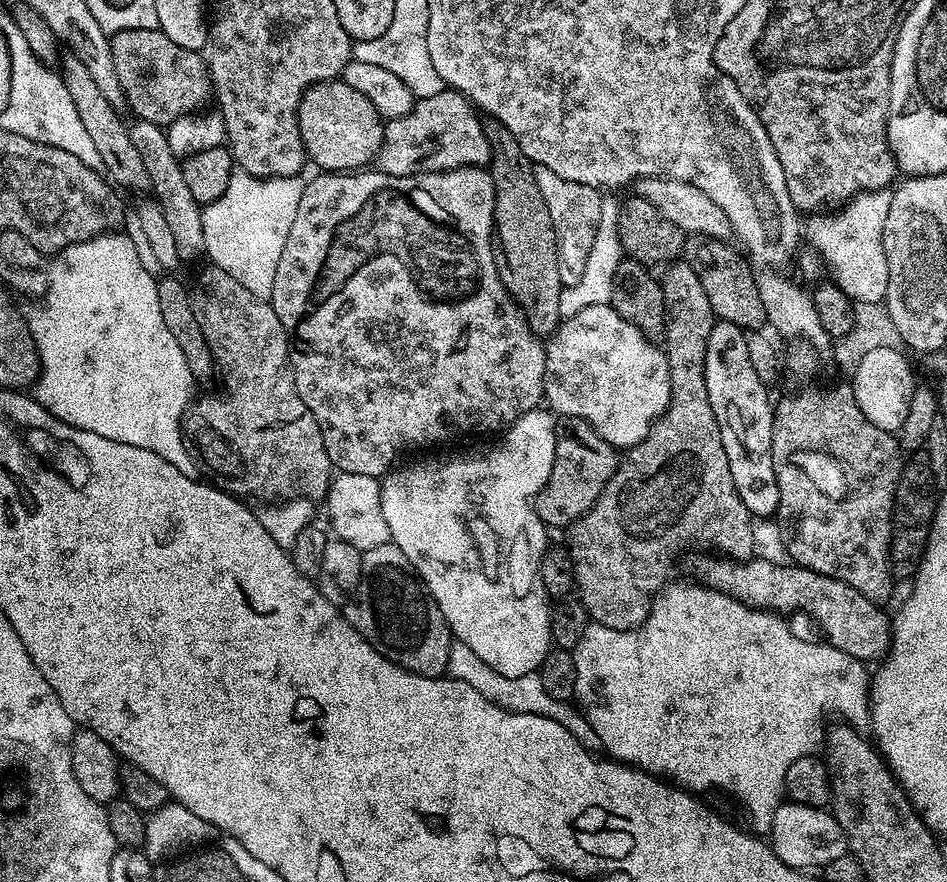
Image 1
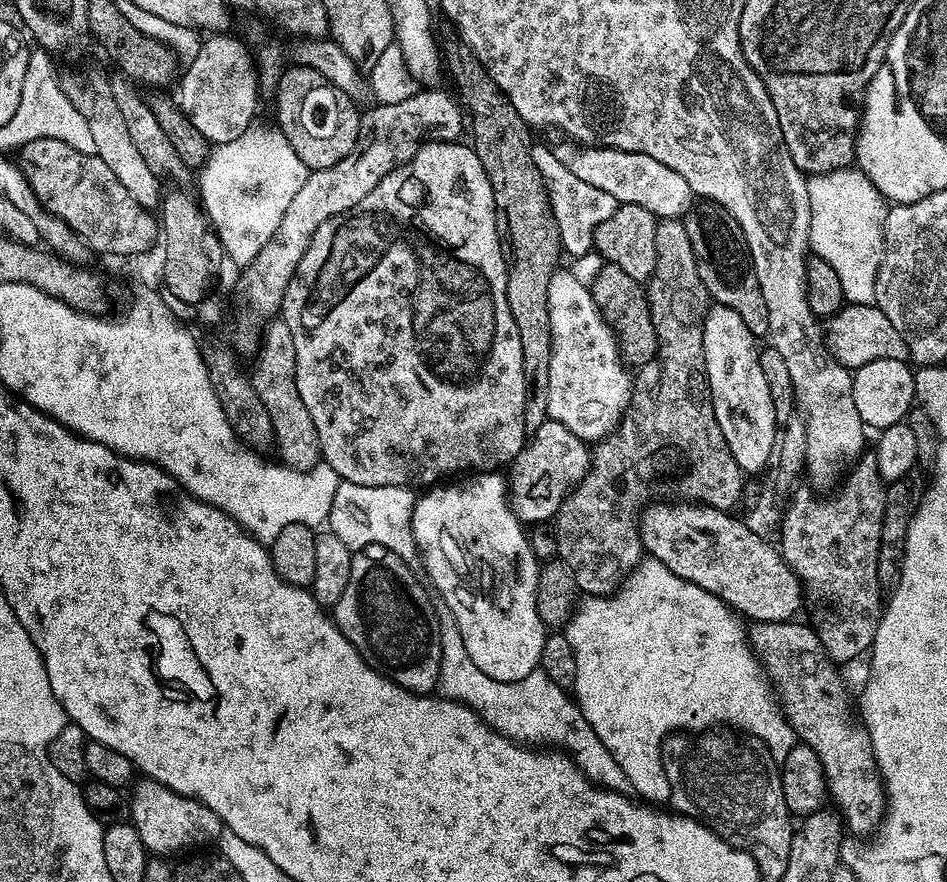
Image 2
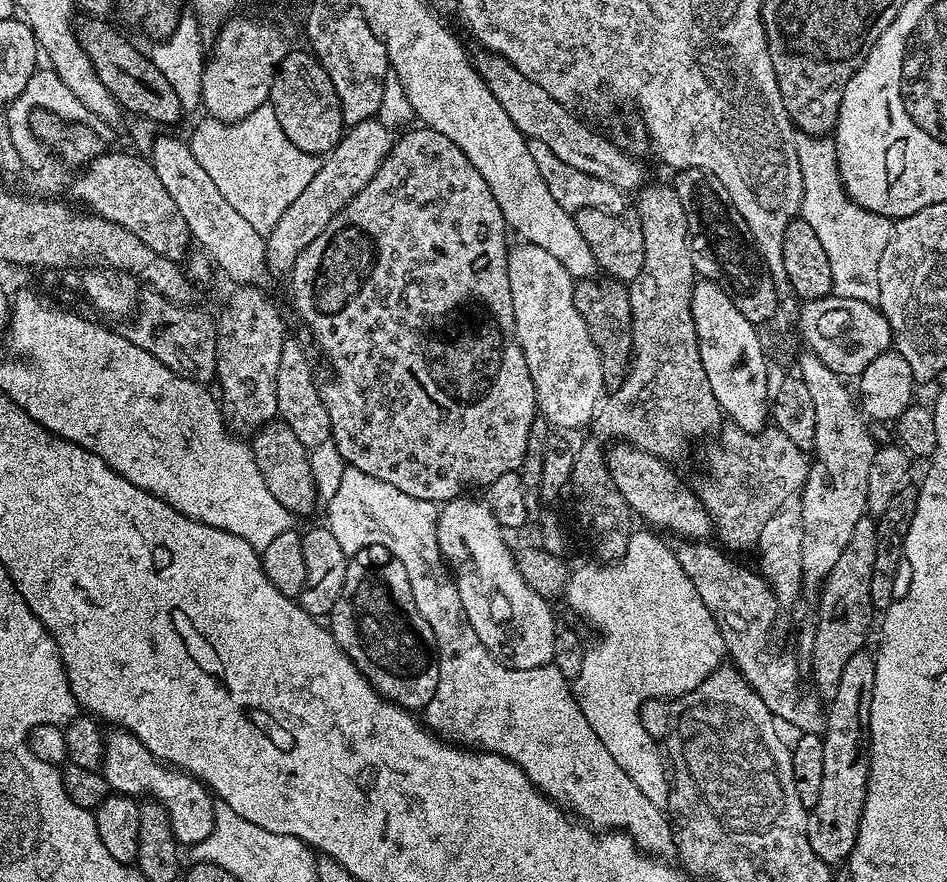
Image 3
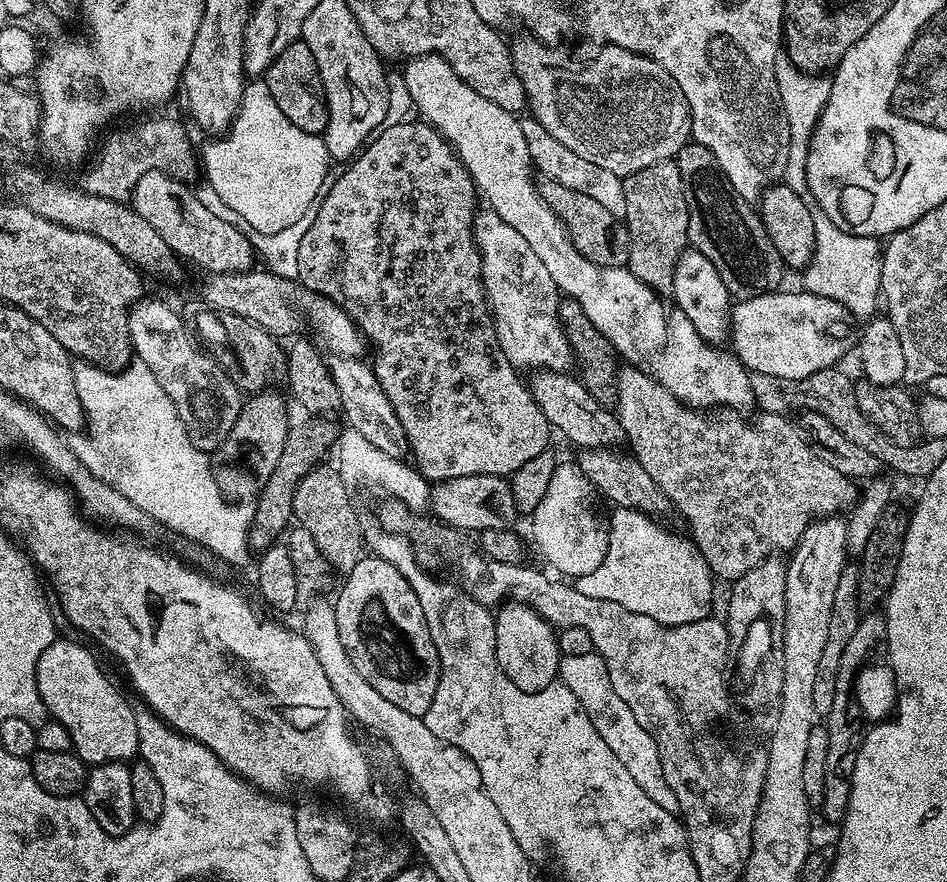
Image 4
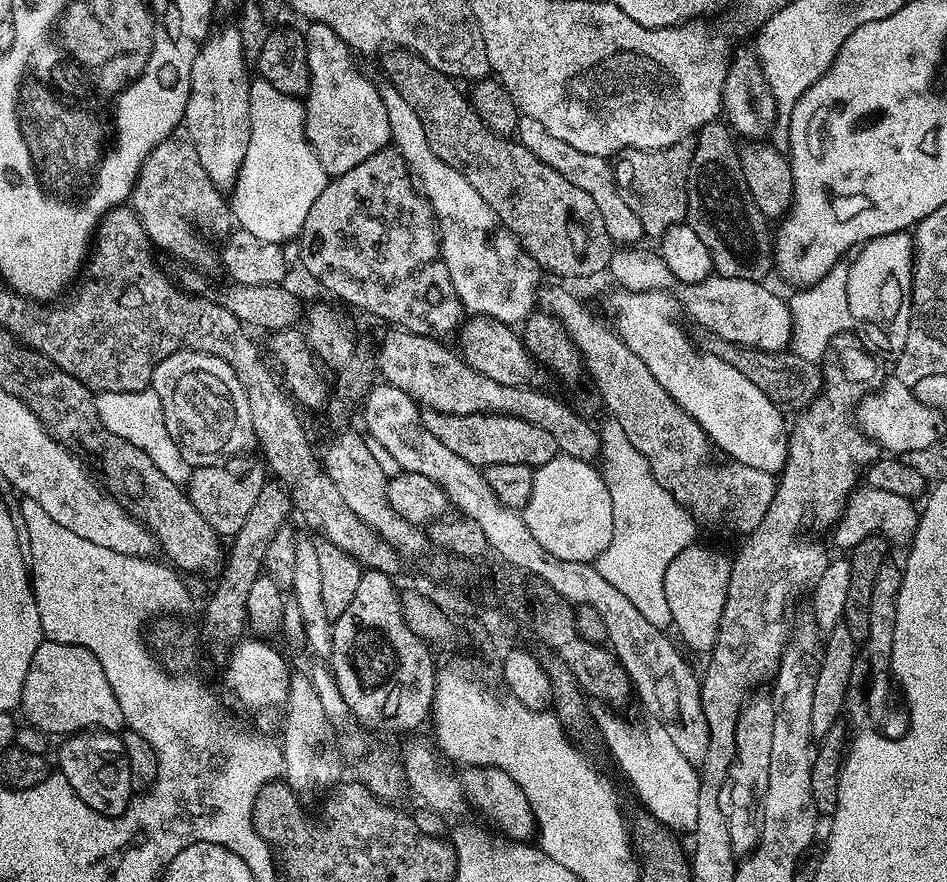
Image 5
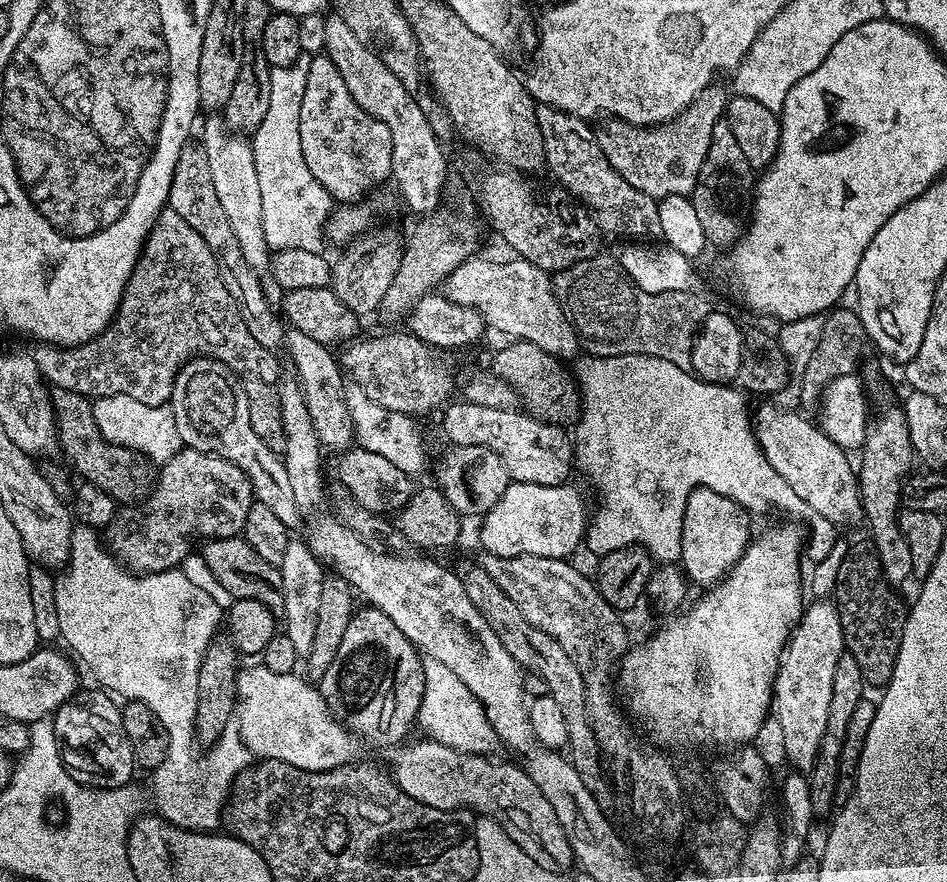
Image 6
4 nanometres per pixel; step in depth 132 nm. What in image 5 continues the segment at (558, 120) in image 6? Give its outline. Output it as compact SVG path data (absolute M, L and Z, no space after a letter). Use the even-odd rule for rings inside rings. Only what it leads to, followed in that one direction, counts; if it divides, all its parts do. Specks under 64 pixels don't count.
M520 116L517 119L514 136L522 146L526 146L526 150L530 150L530 154L534 154L534 158L542 158L542 162L546 162L546 166L558 170L558 174L562 174L562 178L574 182L574 186L586 190L586 194L590 194L590 198L594 198L598 210L602 210L602 218L606 221L606 230L610 233L613 245L636 246L645 239L642 222L638 218L638 214L634 214L634 210L630 210L630 206L626 206L626 198L622 198L616 185L613 165L605 157L582 154L582 150L574 150L574 146L569 146L566 142L554 138L554 134L550 134L550 130L546 130L546 126L542 126L535 118L529 116Z

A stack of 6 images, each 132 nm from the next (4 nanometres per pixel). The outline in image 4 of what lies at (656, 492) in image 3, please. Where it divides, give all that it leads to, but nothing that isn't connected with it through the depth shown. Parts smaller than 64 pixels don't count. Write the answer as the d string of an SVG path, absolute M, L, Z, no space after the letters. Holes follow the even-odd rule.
M543 370L537 371L533 376L536 377L530 380L530 387L534 402L538 402L549 425L555 431L557 428L570 443L577 444L577 449L615 449L625 443L626 437L620 425L620 417L613 409L598 406L598 402L590 398L590 390L586 390L586 386L579 379L568 372L545 372Z

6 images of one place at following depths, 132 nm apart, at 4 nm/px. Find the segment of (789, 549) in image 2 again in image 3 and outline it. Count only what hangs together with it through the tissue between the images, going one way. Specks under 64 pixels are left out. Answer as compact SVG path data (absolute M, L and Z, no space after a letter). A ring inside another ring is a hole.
M865 518L854 526L854 534L850 534L850 542L838 562L824 579L820 592L820 621L814 624L814 650L810 667L812 667L812 684L816 687L815 695L827 702L838 694L838 681L842 678L842 669L846 662L865 647L864 639L872 628L872 599L870 598L870 574L874 566L874 550L876 549L876 521Z

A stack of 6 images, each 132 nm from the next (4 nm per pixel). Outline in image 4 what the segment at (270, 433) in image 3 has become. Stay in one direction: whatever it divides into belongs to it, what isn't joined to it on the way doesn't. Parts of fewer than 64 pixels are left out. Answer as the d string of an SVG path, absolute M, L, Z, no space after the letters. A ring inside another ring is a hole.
M316 465L303 476L302 482L295 488L292 515L299 527L309 531L328 566L345 576L357 565L363 553L362 530L350 498L349 485L342 479L337 467L326 465Z

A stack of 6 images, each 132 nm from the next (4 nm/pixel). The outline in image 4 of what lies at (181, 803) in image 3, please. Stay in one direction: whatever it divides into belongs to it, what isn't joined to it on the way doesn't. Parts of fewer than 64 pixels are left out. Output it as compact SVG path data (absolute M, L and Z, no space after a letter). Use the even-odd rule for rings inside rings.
M56 639L53 644L42 650L42 658L38 658L36 681L38 694L44 703L44 711L51 719L57 720L66 730L70 730L72 751L89 766L98 764L115 764L128 762L135 752L141 751L138 738L137 709L116 689L116 684L100 669L93 649L87 643L79 644L76 640Z

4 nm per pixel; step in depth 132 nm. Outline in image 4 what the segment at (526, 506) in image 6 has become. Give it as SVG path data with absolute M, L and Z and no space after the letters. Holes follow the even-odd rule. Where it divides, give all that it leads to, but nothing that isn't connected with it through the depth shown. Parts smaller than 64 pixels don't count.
M562 462L556 466L545 495L530 517L532 536L536 540L539 552L546 561L552 563L554 569L568 575L568 578L576 579L590 574L602 564L602 560L606 556L607 525L601 522L594 506L593 497L595 498L594 489L589 480L582 474L579 465Z

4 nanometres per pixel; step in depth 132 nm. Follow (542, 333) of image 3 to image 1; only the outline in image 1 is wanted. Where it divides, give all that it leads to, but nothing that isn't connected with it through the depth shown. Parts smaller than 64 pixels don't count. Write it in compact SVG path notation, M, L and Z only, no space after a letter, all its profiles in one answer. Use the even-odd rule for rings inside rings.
M611 303L586 306L565 319L547 341L544 357L544 400L547 407L561 417L582 418L617 450L627 450L642 442L646 434L650 434L653 422L668 409L672 391L667 351L630 326L626 318L612 309Z

